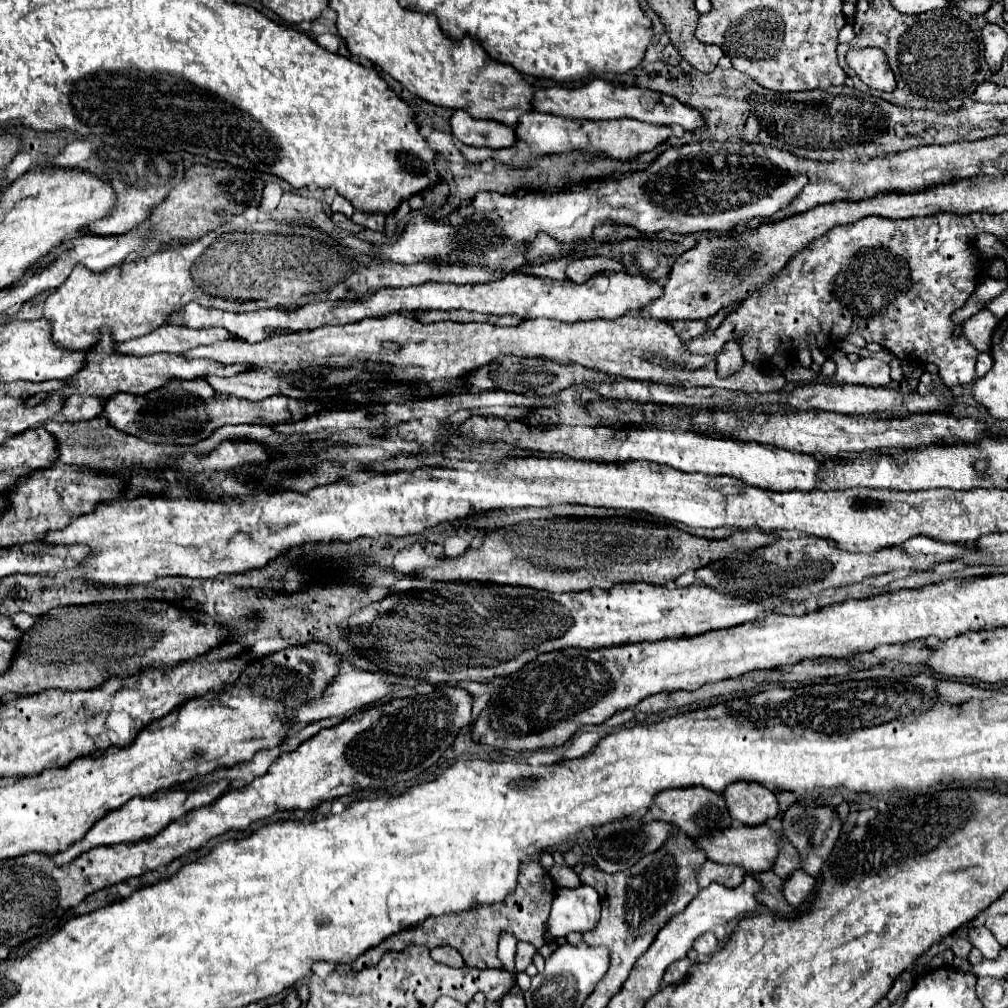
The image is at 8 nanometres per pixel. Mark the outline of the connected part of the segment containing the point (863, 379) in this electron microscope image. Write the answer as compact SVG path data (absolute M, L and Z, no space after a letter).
M835 352L831 356L837 364L837 372L833 380L837 384L863 384L863 386L887 386L891 382L891 368L889 364L875 360L875 358L861 358L859 362L851 364L843 352Z

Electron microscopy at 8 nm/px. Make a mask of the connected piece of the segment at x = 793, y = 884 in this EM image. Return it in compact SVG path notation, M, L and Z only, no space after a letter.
M797 870L797 874L791 874L789 880L785 880L785 898L789 904L793 906L803 906L809 902L811 894L813 894L813 888L815 888L815 880L803 872L803 870Z

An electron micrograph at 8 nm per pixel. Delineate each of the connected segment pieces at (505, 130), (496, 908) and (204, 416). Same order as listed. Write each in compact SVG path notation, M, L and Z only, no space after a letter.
M455 110L451 116L453 136L467 146L501 148L513 144L513 128L495 120L475 120L465 110Z
M537 860L523 862L519 884L515 892L509 894L503 902L493 906L477 906L473 910L467 910L465 914L447 914L441 918L427 918L417 928L409 928L409 930L403 930L401 934L393 934L393 938L387 938L385 942L381 942L381 946L375 946L375 964L389 950L403 950L411 944L425 944L429 948L447 944L459 950L459 954L465 960L465 966L469 968L479 968L479 970L501 968L501 962L497 958L497 942L501 932L511 932L515 934L517 940L531 942L537 948L545 944L545 922L549 918L553 894L555 894L555 882L549 876L549 872Z
M171 380L165 386L151 390L143 396L133 394L113 394L105 406L103 416L107 416L109 424L117 430L137 436L147 444L163 444L173 442L175 438L195 438L205 440L211 436L213 430L227 426L227 424L281 424L281 422L293 422L301 420L307 414L321 412L323 406L315 402L297 402L287 396L273 396L265 398L261 402L249 402L241 398L225 398L221 394L215 394L215 390L203 380Z

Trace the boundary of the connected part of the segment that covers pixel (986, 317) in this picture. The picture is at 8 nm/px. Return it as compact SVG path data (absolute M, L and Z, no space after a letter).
M983 308L963 324L963 334L977 346L979 352L989 352L991 350L991 336L999 324L999 318Z

